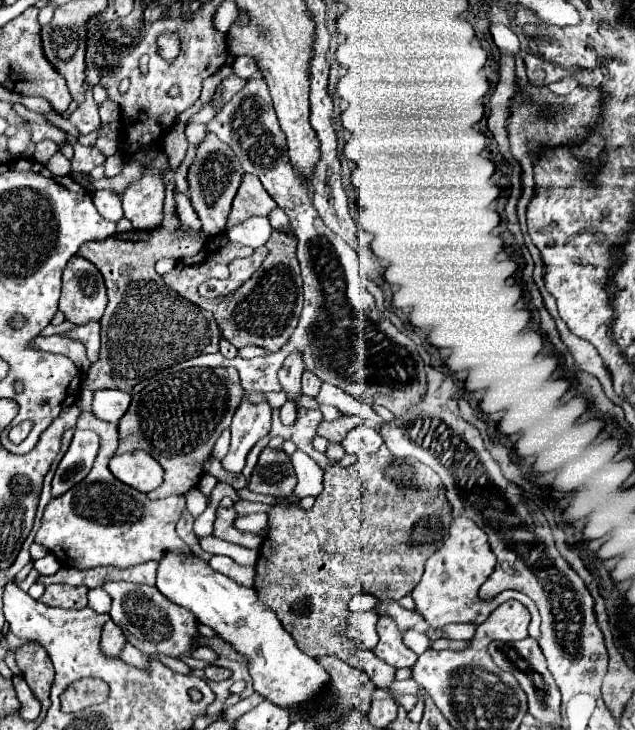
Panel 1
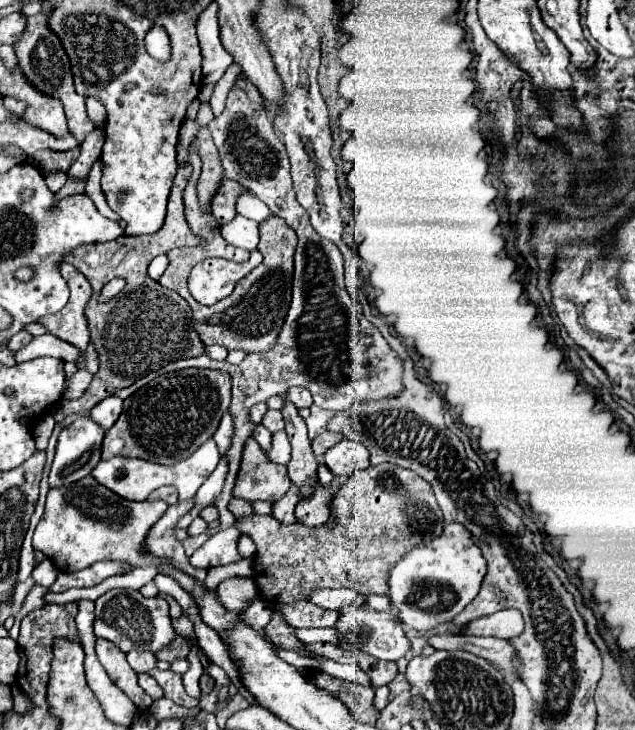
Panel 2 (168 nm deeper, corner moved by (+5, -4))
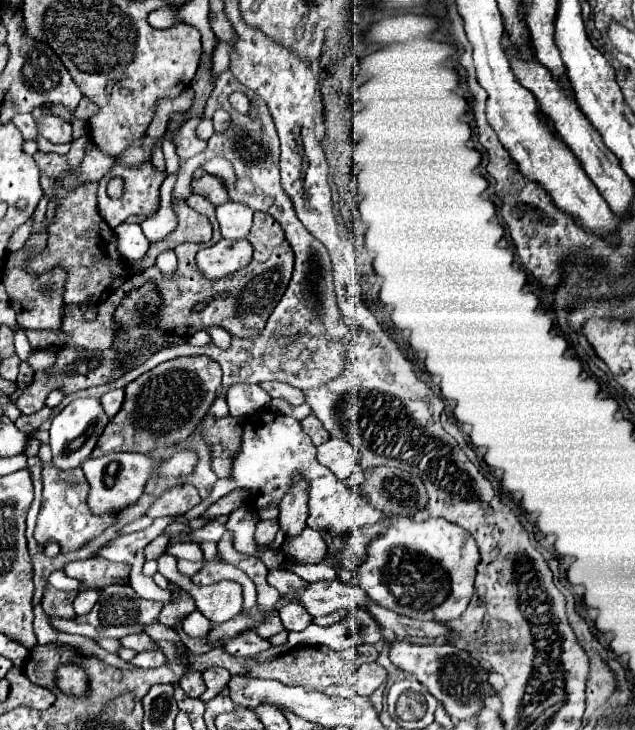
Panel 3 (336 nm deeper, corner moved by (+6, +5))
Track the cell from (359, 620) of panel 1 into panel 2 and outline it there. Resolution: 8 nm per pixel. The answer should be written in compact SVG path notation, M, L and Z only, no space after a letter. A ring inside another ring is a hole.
M307 627L307 629L299 629L297 637L303 639L305 643L335 643L339 645L339 637L335 627Z

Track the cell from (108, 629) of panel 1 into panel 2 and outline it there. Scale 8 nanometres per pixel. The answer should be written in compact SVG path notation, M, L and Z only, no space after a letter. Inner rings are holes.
M97 639L97 645L95 645L95 651L97 651L97 659L99 663L105 667L107 675L111 677L111 681L123 689L123 693L139 707L139 709L149 709L153 699L149 695L145 695L137 683L137 673L129 667L127 663L127 657L125 653L111 645L109 641L105 639Z

